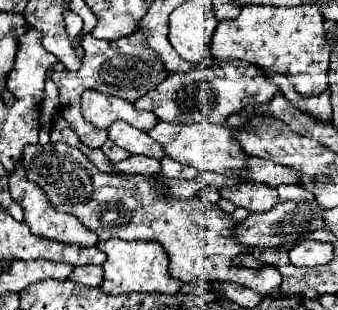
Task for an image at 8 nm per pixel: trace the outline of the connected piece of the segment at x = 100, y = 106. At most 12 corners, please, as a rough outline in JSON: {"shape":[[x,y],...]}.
{"shape":[[96,90],[82,94],[82,114],[90,124],[108,130],[118,120],[140,130],[158,122],[148,110]]}

